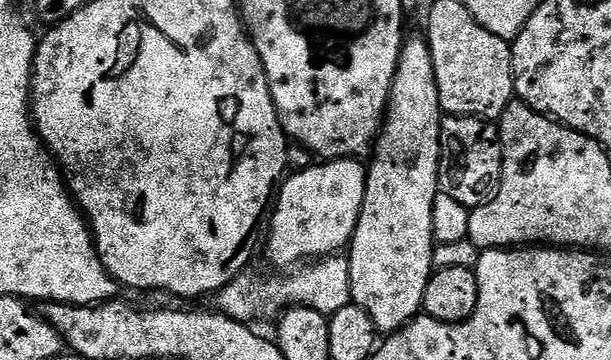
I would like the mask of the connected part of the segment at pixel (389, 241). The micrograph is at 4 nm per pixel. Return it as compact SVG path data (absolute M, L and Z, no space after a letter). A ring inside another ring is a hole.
M406 37L401 47L399 68L389 97L389 109L380 134L371 151L371 159L365 176L363 208L353 233L353 241L347 247L351 272L352 305L363 308L371 316L382 335L388 336L401 330L422 313L423 296L427 292L429 278L435 269L433 263L433 209L439 193L441 177L441 119L439 88L435 80L435 68L431 60L429 43L424 37Z

